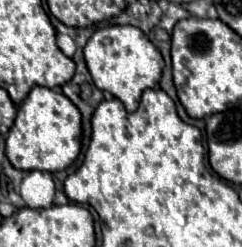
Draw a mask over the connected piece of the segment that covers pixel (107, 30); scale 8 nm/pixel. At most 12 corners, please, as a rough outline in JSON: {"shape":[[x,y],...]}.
{"shape":[[132,25],[94,31],[84,59],[94,85],[138,107],[164,67]]}

